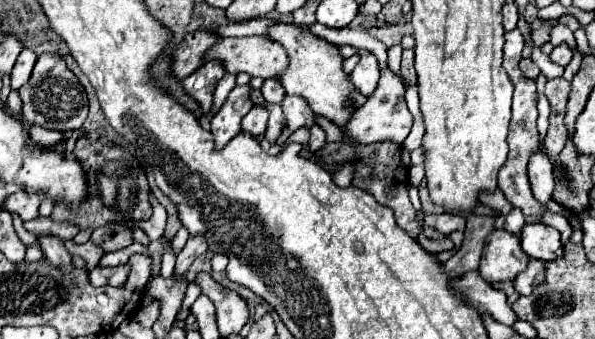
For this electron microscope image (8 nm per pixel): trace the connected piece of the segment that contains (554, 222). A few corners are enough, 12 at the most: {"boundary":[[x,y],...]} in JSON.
{"boundary":[[547,209],[543,217],[526,217],[526,223],[555,227],[565,245],[572,228],[566,218]]}

